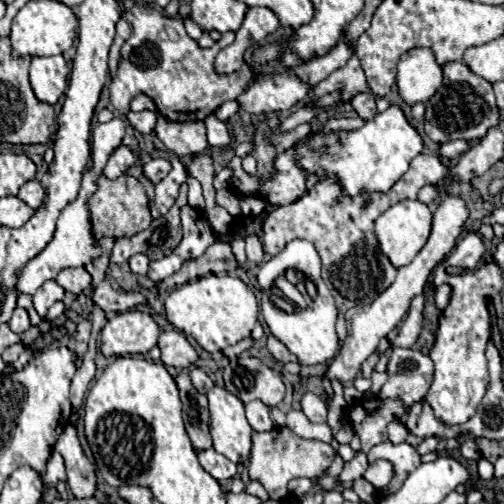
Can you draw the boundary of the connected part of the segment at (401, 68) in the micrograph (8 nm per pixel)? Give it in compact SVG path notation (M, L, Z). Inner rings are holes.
M416 47L398 61L396 85L400 97L408 103L428 101L442 85L442 65L430 47Z

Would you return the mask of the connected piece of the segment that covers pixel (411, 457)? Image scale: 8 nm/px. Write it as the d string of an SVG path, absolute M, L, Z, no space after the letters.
M390 441L380 443L376 447L372 447L368 451L368 463L376 463L378 459L386 459L388 463L392 463L394 467L394 477L390 479L390 483L380 489L382 495L392 495L400 489L400 485L404 483L406 475L412 473L418 465L420 465L420 455L416 453L416 449L408 443L400 443L400 445L392 445Z

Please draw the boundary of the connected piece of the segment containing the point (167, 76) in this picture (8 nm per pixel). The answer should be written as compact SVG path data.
M134 5L124 13L124 19L132 25L130 39L122 45L122 57L118 63L118 73L110 83L110 103L122 115L128 113L128 103L138 93L148 93L158 111L170 121L196 121L206 119L222 103L236 99L240 91L250 83L252 71L242 65L232 75L216 75L214 57L224 45L234 41L234 33L226 33L220 43L210 49L202 49L184 31L182 19L162 15L150 5Z

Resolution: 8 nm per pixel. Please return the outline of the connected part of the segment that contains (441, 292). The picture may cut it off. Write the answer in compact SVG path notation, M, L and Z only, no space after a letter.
M448 285L436 287L436 291L434 291L434 301L436 301L436 307L438 307L440 311L448 305L448 299L450 299L450 287L448 287Z

